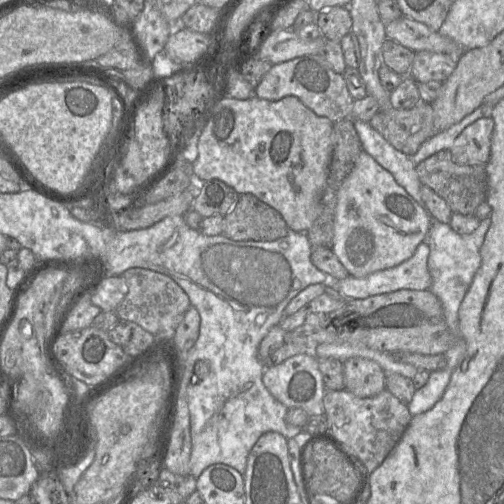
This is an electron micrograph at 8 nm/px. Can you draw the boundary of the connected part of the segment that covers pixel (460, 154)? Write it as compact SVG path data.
M479 118L468 125L450 148L452 159L460 165L487 164L490 158L494 121Z

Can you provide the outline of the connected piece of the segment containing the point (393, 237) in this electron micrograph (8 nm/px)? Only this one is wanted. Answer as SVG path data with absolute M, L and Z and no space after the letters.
M362 150L337 193L331 250L349 275L362 278L373 272L397 266L409 259L417 246L427 239L432 221L427 209L400 186L389 171Z

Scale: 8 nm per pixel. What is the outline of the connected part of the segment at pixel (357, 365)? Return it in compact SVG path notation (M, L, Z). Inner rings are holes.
M351 357L343 363L345 389L355 396L368 398L386 389L386 372L373 360Z

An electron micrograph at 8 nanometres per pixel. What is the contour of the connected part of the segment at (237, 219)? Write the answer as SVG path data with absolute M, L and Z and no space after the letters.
M240 194L232 209L224 216L224 236L234 241L273 241L290 232L281 214L252 194Z

